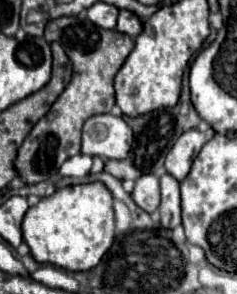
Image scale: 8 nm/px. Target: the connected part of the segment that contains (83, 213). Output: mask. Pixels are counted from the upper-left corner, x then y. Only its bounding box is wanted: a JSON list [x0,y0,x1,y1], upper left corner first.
[22,183,115,271]

